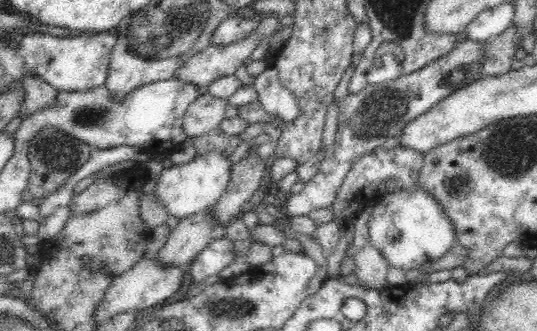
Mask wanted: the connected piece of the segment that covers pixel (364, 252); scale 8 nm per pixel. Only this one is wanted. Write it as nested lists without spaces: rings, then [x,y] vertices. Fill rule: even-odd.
[[[370,244],[364,246],[353,260],[355,264],[352,274],[356,275],[358,281],[356,286],[363,290],[372,290],[379,295],[389,287],[387,282],[389,265],[376,248]]]

